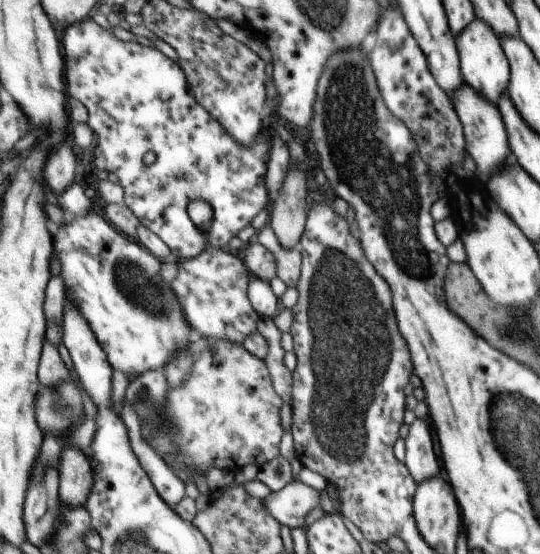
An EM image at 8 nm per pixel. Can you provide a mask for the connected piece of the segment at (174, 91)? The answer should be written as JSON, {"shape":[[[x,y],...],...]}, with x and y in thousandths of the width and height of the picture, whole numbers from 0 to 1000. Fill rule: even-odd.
{"shape":[[[163,32],[163,38],[139,42],[122,56],[119,88],[122,88],[120,101],[126,106],[126,168],[130,168],[133,175],[141,175],[144,182],[152,182],[152,186],[163,193],[163,200],[167,200],[167,229],[170,229],[180,242],[178,260],[172,267],[174,294],[178,294],[178,301],[185,301],[185,305],[178,305],[178,309],[187,314],[207,310],[217,316],[220,330],[231,341],[231,368],[252,386],[252,392],[257,392],[257,397],[269,410],[285,419],[309,440],[309,446],[319,455],[319,468],[343,471],[365,466],[372,457],[378,457],[387,444],[396,444],[400,449],[415,449],[419,439],[422,439],[452,406],[459,406],[463,395],[467,395],[481,377],[489,377],[489,370],[496,366],[496,352],[493,352],[493,341],[489,341],[489,312],[494,312],[493,291],[498,289],[498,276],[502,274],[502,251],[496,247],[498,238],[493,238],[489,247],[481,247],[478,260],[459,265],[444,262],[430,251],[430,245],[407,226],[407,220],[400,218],[400,213],[369,182],[363,182],[363,177],[354,170],[346,135],[331,114],[324,114],[315,103],[307,103],[300,92],[285,83],[274,85],[269,79],[259,81],[259,78],[254,78],[250,72],[246,76],[224,72],[202,52],[180,43],[178,38],[169,32]],[[278,273],[287,276],[289,287],[283,296],[270,298],[270,294],[267,294],[267,283],[270,283],[270,276],[278,276]],[[359,361],[374,361],[393,372],[396,392],[389,413],[383,413],[383,419],[372,415],[350,390],[348,372]]]}

